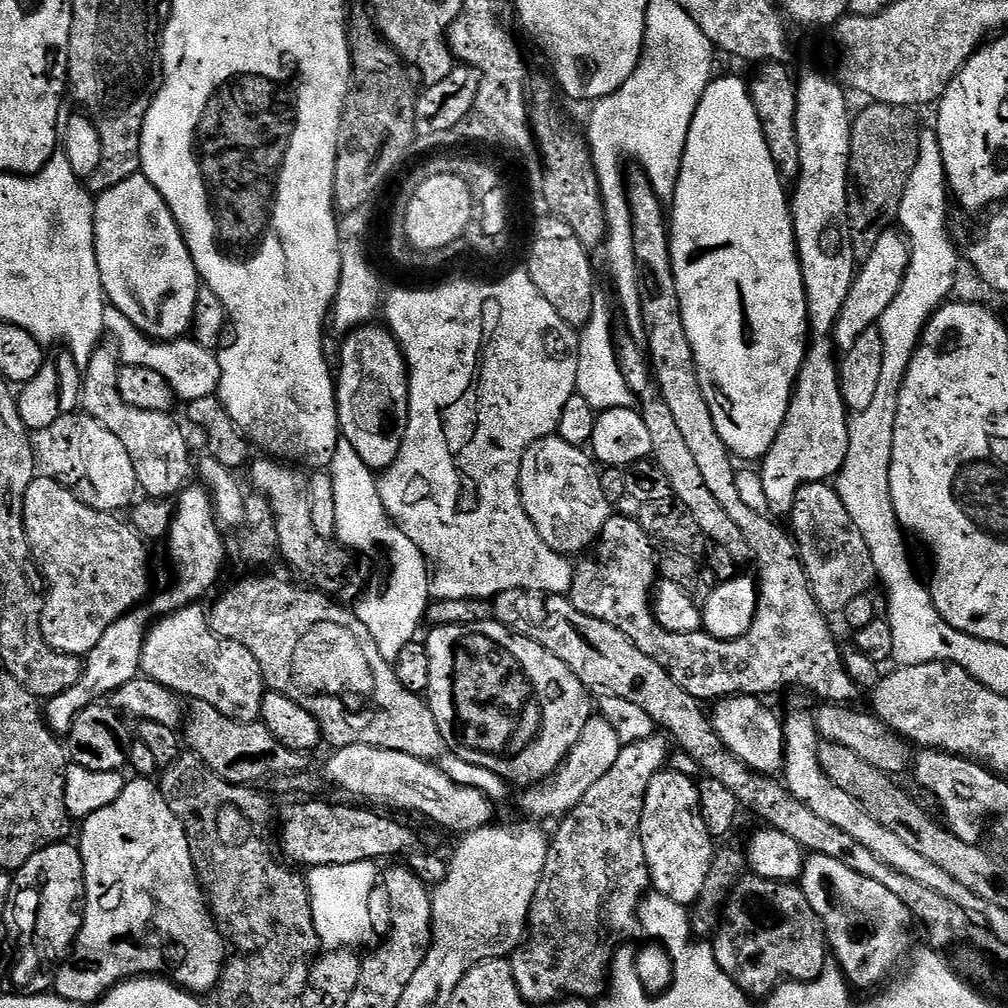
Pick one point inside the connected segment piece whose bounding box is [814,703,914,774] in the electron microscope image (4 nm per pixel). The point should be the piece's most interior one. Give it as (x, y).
(864, 732)

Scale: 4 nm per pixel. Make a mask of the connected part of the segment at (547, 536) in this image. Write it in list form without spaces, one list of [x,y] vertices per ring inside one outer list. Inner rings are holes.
[[[559,434],[547,436],[526,450],[520,467],[520,497],[522,506],[530,522],[534,522],[534,530],[538,530],[542,542],[546,542],[550,550],[569,558],[575,557],[575,552],[583,553],[591,549],[610,515],[610,505],[606,494],[602,494],[600,472],[593,457],[584,448],[566,442]]]

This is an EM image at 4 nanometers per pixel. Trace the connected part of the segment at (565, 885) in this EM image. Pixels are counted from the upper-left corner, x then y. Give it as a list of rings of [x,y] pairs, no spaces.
[[[654,734],[642,742],[623,745],[618,754],[618,762],[606,770],[606,778],[598,778],[598,782],[586,790],[586,798],[582,798],[582,802],[578,802],[578,806],[574,806],[559,821],[560,829],[556,837],[551,837],[544,873],[528,912],[524,943],[510,957],[514,982],[530,1006],[552,1006],[565,998],[592,1002],[595,996],[600,998],[605,995],[610,984],[612,957],[625,943],[624,935],[631,928],[633,931],[638,920],[640,901],[650,888],[640,823],[650,778],[654,778],[654,774],[661,772],[669,763],[670,744],[668,748],[667,743],[669,741],[663,735]]]

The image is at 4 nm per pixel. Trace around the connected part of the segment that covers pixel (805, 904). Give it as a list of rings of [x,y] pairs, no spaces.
[[[751,874],[741,878],[728,895],[714,939],[716,941],[711,947],[718,966],[749,998],[767,998],[772,995],[777,984],[794,980],[816,980],[830,964],[828,933],[818,914],[814,914],[814,906],[810,906],[804,889],[796,884],[770,882]]]

